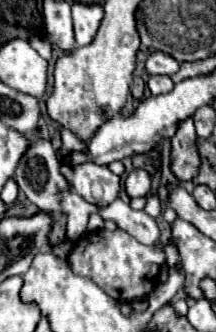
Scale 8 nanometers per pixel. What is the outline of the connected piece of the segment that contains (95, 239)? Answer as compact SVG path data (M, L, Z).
M119 228L113 232L111 230L101 230L95 234L89 232L85 238L81 238L81 242L73 246L73 252L69 254L69 264L75 274L91 278L105 294L119 302L131 302L139 296L147 296L153 290L157 274L161 272L165 262L167 256L161 242L145 246Z

